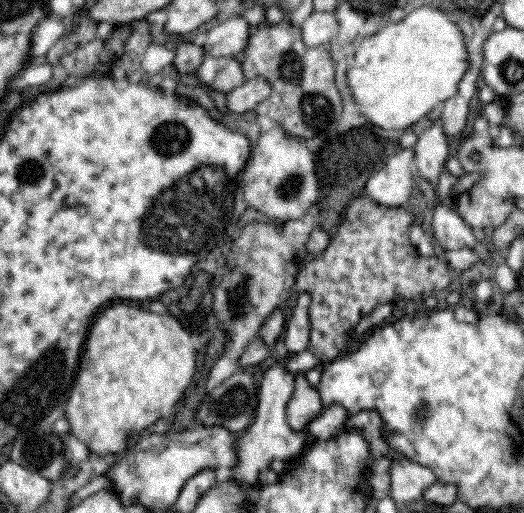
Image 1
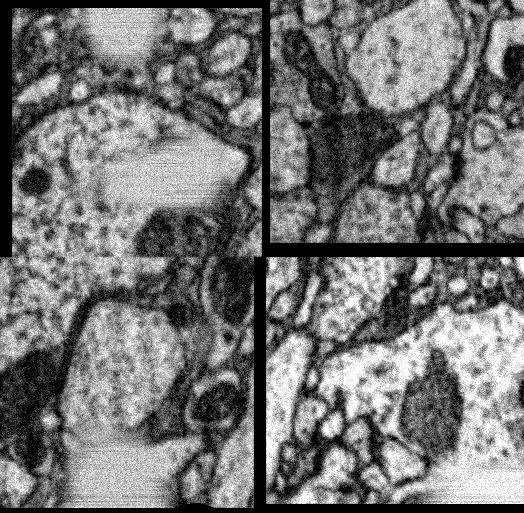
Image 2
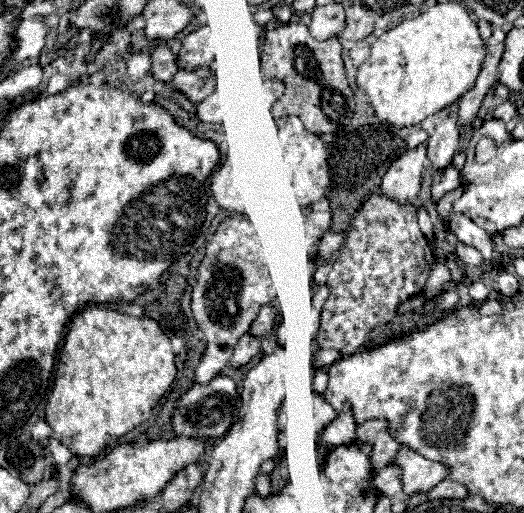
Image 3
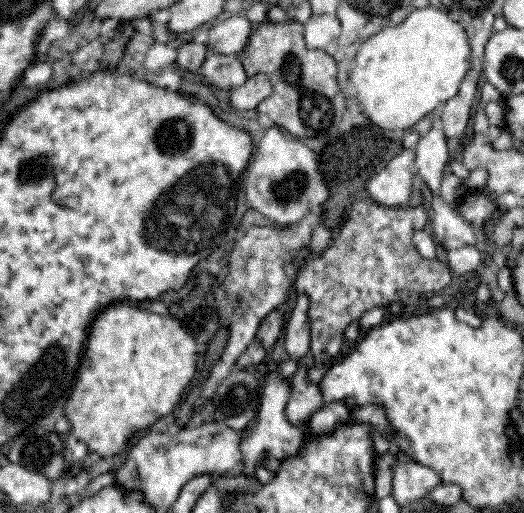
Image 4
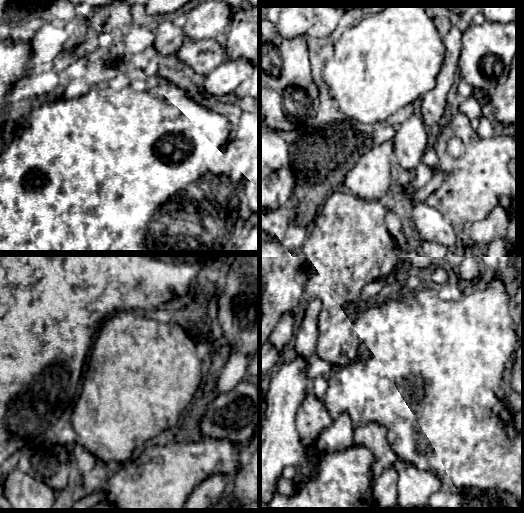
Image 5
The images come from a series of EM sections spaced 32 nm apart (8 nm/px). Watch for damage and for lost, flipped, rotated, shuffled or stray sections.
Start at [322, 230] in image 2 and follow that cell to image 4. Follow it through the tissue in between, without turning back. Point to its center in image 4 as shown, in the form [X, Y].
[321, 238]

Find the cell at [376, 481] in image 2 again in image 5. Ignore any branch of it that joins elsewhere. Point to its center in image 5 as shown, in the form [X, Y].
[385, 488]

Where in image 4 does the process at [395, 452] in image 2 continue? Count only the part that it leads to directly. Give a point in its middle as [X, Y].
[412, 483]

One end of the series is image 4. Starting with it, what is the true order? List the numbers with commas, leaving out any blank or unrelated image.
4, 1, 5, 3, 2

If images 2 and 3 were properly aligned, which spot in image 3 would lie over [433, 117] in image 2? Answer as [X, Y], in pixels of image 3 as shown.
[439, 129]

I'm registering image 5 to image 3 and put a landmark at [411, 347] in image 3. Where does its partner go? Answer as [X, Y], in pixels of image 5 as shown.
[375, 330]

